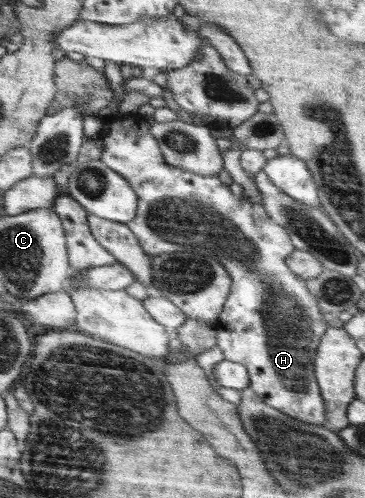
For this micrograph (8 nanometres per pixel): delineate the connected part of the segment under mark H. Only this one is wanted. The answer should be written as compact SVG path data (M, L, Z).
M138 113L123 118L117 114L109 118L104 122L98 139L103 142L101 163L124 176L138 196L135 218L126 226L138 239L146 254L154 257L180 249L195 250L203 256L217 260L231 277L230 293L216 324L216 345L223 351L224 359L242 364L248 371L250 387L265 404L307 424L325 426L325 405L313 362L321 337L329 325L323 319L317 299L308 291L306 281L293 274L286 264L287 257L296 248L290 243L290 236L285 229L269 218L262 204L251 203L244 197L235 196L218 176L201 176L167 164L159 150L157 139L149 134L147 119Z

